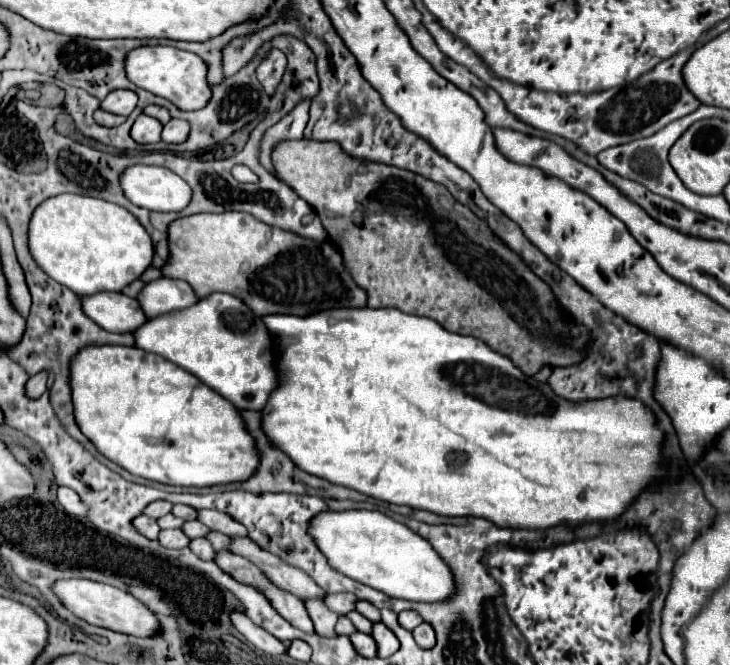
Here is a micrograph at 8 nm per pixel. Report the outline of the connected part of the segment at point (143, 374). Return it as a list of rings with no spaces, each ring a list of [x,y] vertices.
[[[88,344],[72,356],[70,386],[74,420],[80,432],[102,456],[134,476],[174,486],[214,486],[246,480],[258,466],[254,440],[248,436],[238,410],[196,376],[158,354],[144,352],[136,346]]]

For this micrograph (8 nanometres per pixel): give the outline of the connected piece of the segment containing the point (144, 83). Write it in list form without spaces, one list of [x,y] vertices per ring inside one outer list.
[[[140,46],[130,50],[130,56],[126,56],[126,76],[138,88],[168,98],[180,110],[198,110],[210,100],[206,64],[202,62],[202,58],[172,46]]]

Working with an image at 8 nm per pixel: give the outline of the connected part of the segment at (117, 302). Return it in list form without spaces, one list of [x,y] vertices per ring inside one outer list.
[[[98,292],[82,296],[82,310],[108,332],[134,332],[134,328],[146,322],[138,302],[120,292]]]

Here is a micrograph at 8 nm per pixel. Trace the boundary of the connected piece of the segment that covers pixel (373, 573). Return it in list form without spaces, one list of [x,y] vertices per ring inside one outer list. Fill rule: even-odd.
[[[326,510],[308,522],[308,532],[328,564],[340,574],[354,578],[390,598],[414,602],[438,602],[454,592],[450,568],[434,548],[408,526],[374,510]]]

